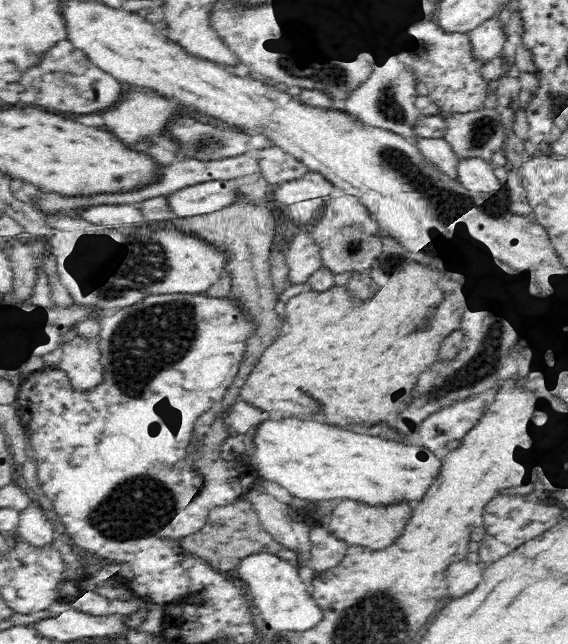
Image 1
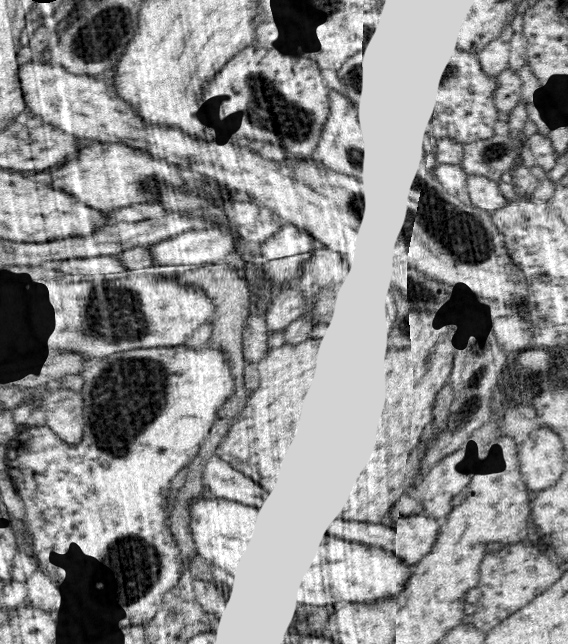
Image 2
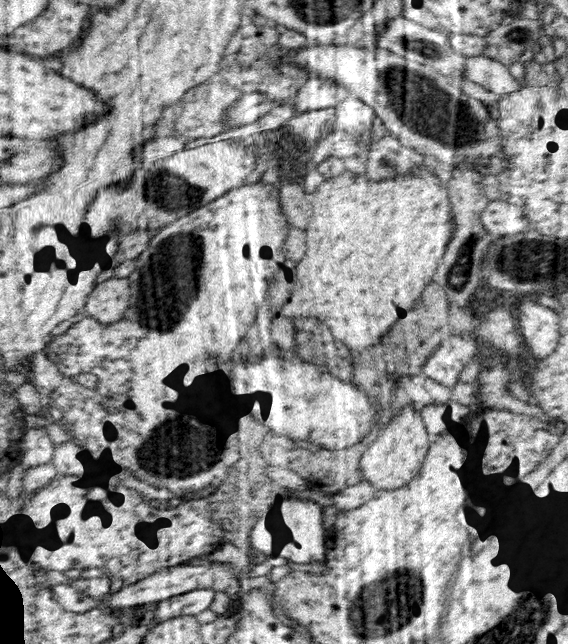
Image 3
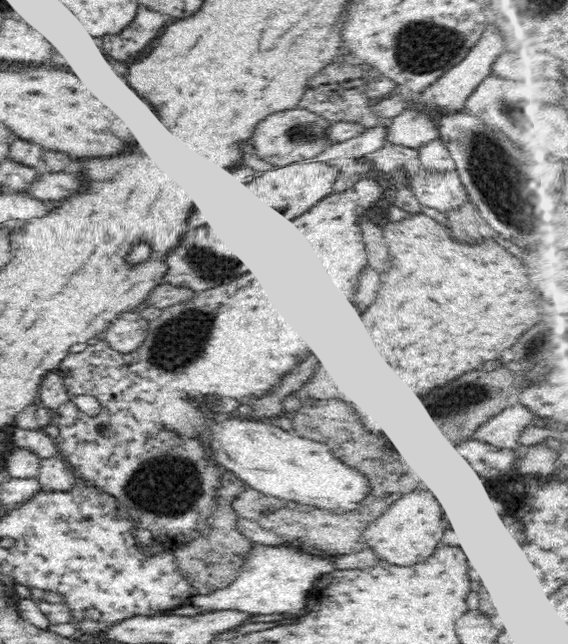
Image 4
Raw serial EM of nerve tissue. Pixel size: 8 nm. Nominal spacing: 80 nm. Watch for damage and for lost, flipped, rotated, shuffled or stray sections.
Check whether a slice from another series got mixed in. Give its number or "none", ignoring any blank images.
none

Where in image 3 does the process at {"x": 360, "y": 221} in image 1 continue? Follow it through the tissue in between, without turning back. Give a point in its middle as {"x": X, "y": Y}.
{"x": 354, "y": 116}

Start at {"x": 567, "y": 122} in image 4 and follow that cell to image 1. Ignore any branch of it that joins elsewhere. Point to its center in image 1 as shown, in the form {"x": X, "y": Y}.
{"x": 476, "y": 174}

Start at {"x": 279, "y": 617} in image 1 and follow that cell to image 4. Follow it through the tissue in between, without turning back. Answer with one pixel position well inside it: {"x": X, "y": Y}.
{"x": 277, "y": 575}

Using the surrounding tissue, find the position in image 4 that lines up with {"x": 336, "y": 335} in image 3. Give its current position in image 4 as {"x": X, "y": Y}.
{"x": 359, "y": 426}

